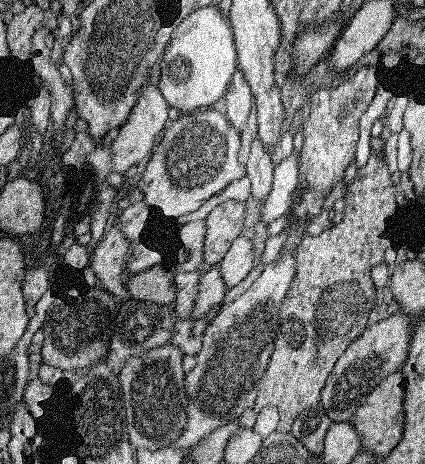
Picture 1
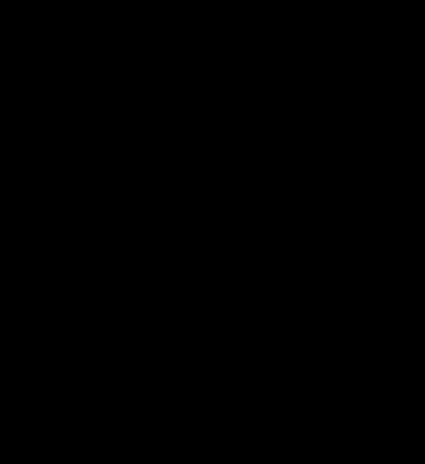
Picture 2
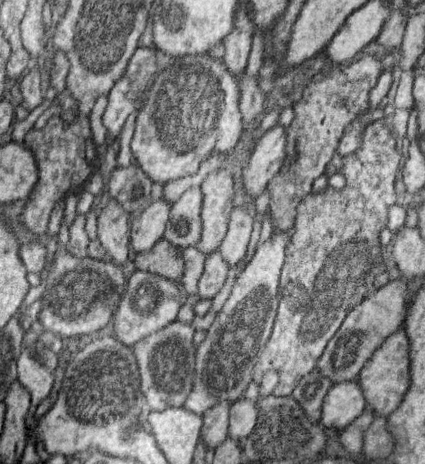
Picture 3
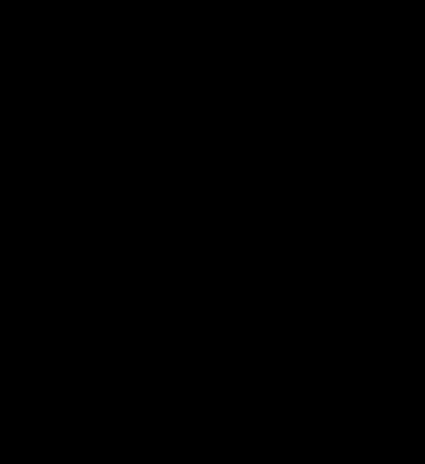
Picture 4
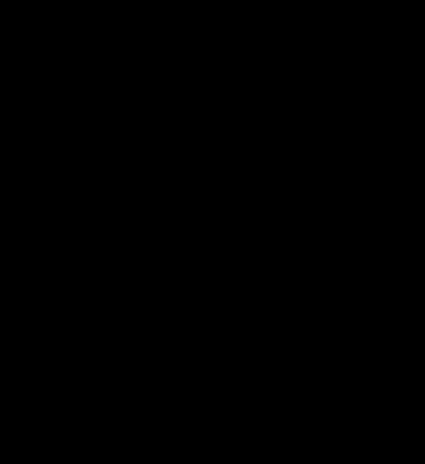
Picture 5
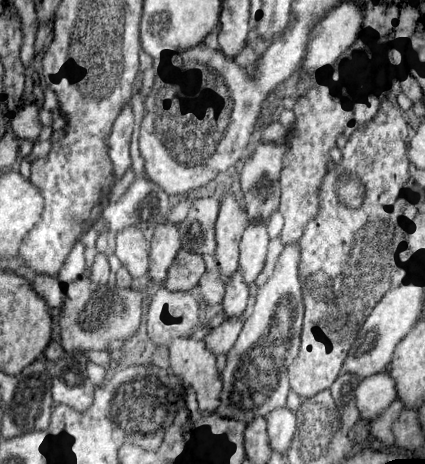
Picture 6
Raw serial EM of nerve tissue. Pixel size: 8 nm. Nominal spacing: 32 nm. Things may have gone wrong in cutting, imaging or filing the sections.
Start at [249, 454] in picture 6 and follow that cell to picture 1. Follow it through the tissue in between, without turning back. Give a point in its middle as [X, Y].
[207, 454]

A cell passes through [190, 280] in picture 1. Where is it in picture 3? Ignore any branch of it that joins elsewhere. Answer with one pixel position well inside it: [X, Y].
[194, 258]

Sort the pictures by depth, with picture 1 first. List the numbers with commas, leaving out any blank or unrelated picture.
1, 3, 6

